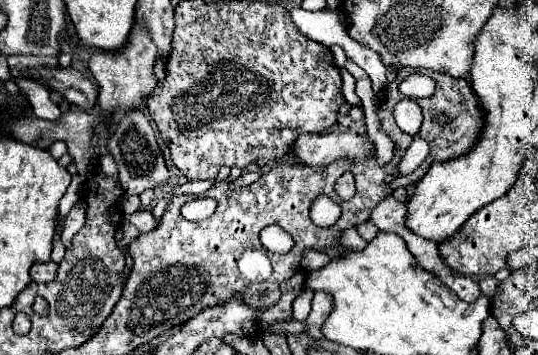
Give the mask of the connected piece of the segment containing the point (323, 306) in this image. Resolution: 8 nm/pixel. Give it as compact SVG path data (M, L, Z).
M315 292L313 296L313 310L309 318L305 320L307 324L307 334L313 338L321 338L321 326L327 320L327 316L333 310L333 296L329 292Z

